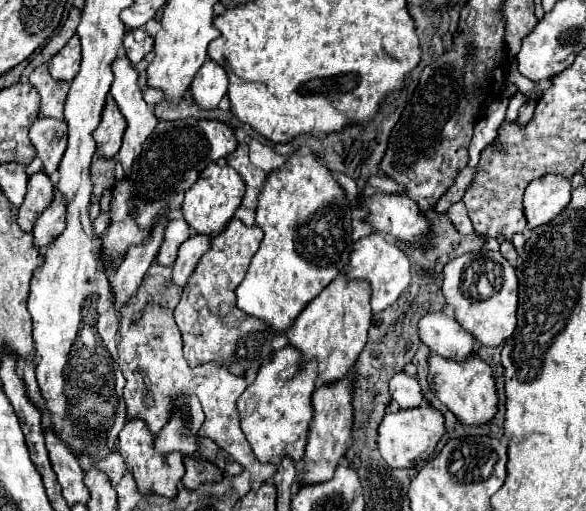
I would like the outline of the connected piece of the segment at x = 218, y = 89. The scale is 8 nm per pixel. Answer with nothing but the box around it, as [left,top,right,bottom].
[190,60,228,108]

